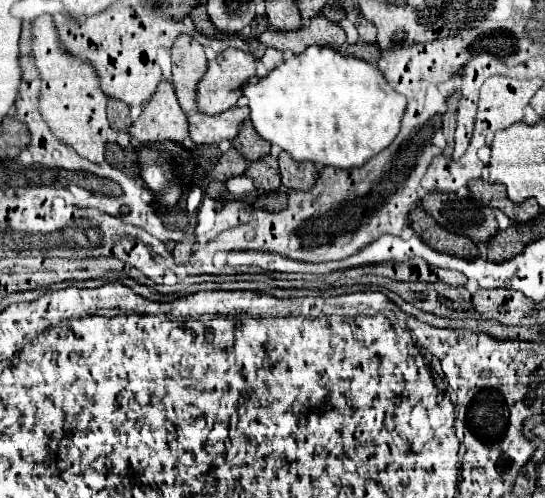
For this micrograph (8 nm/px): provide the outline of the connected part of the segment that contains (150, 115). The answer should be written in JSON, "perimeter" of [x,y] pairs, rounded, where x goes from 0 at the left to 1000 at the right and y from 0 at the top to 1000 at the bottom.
{"perimeter":[[[294,167],[257,239],[239,255],[239,275],[264,291],[286,283],[334,287],[345,275],[345,235],[330,219],[316,171]]]}

